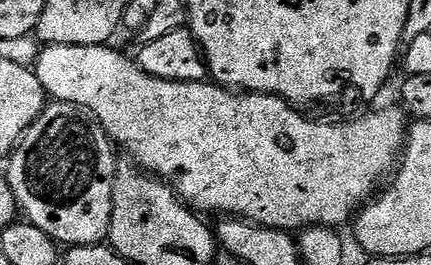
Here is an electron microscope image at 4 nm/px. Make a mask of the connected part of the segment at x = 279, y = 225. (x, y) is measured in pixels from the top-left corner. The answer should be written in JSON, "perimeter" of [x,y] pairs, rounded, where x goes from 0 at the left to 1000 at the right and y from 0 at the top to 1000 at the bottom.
{"perimeter":[[[114,170],[100,174],[88,196],[88,230],[84,242],[84,279],[93,321],[107,340],[109,362],[118,377],[137,389],[169,389],[174,404],[190,408],[202,434],[216,442],[225,464],[230,464],[246,494],[248,517],[255,536],[271,547],[276,558],[292,555],[292,570],[313,600],[318,626],[327,634],[332,649],[346,653],[350,664],[364,668],[376,679],[378,691],[392,691],[394,709],[413,732],[415,755],[429,766],[434,781],[448,789],[452,800],[471,804],[469,796],[508,796],[508,815],[515,819],[559,819],[578,838],[596,842],[603,857],[629,857],[643,872],[671,872],[675,879],[698,875],[715,857],[773,857],[777,864],[791,860],[791,842],[810,845],[814,830],[824,823],[826,800],[870,732],[868,702],[884,683],[893,679],[898,664],[907,657],[921,634],[928,611],[928,589],[942,547],[942,517],[947,506],[947,434],[942,419],[914,404],[886,404],[879,419],[858,419],[852,434],[840,434],[833,449],[812,449],[805,464],[717,464],[701,434],[689,434],[684,408],[675,392],[666,389],[661,374],[652,374],[645,358],[592,358],[587,351],[555,351],[531,328],[513,325],[494,306],[471,306],[464,313],[420,313],[418,306],[381,306],[378,298],[364,298],[353,291],[343,275],[334,275],[334,260],[323,253],[318,234],[309,219],[302,223],[292,208],[281,208],[274,192],[262,192],[262,174],[239,170],[234,177],[197,177],[195,170],[130,170],[118,177]]]}

